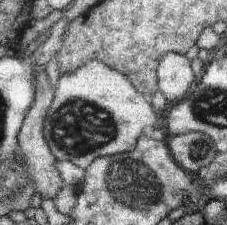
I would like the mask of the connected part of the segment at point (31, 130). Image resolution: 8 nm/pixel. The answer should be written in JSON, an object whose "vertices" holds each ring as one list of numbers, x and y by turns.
{"vertices":[[35,65,33,79,35,87,34,101,32,102,31,108,28,110,19,134,17,135,17,140,20,143,19,149,21,150,20,158,29,169,29,180,31,179,34,181,36,191,40,193,43,199,54,199,56,194,60,191,60,188,65,185,60,173,56,169,55,163,57,159,52,155,43,134,43,121,45,113,52,105,54,89,52,88,52,84,50,84,50,80,48,80,44,66]]}

